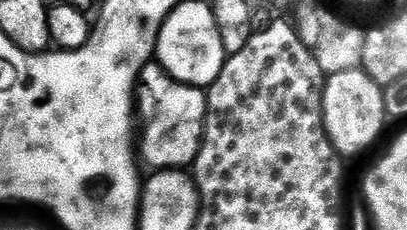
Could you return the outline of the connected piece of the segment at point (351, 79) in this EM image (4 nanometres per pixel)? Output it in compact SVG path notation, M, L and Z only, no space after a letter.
M359 68L333 73L326 77L323 86L323 121L331 144L340 157L355 156L375 144L383 132L383 123L389 117L383 101L383 88L369 74Z

